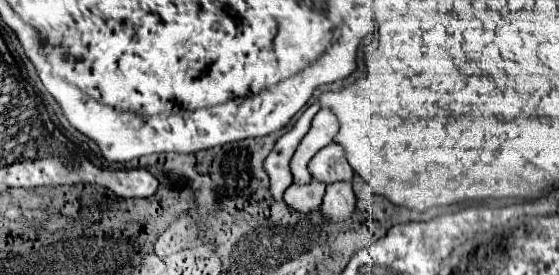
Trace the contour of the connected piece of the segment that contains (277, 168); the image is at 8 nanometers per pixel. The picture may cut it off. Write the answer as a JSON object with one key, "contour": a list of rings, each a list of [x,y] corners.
{"contour":[[[314,102],[312,106],[308,106],[302,112],[302,116],[296,120],[292,130],[286,132],[276,142],[274,150],[266,158],[264,166],[266,166],[266,172],[270,174],[270,192],[274,194],[274,198],[282,198],[284,190],[292,184],[292,170],[290,170],[292,156],[294,156],[298,144],[302,142],[302,138],[308,134],[312,118],[316,116],[318,110],[320,110],[320,102]]]}

